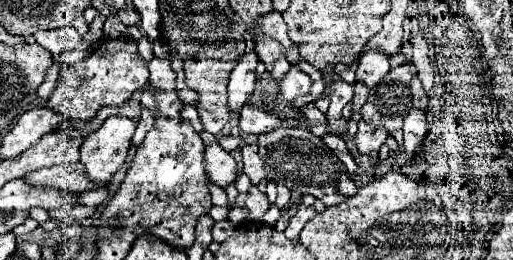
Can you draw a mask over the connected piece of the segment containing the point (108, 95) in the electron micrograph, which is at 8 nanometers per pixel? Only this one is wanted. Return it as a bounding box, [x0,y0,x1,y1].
[48,39,148,121]

